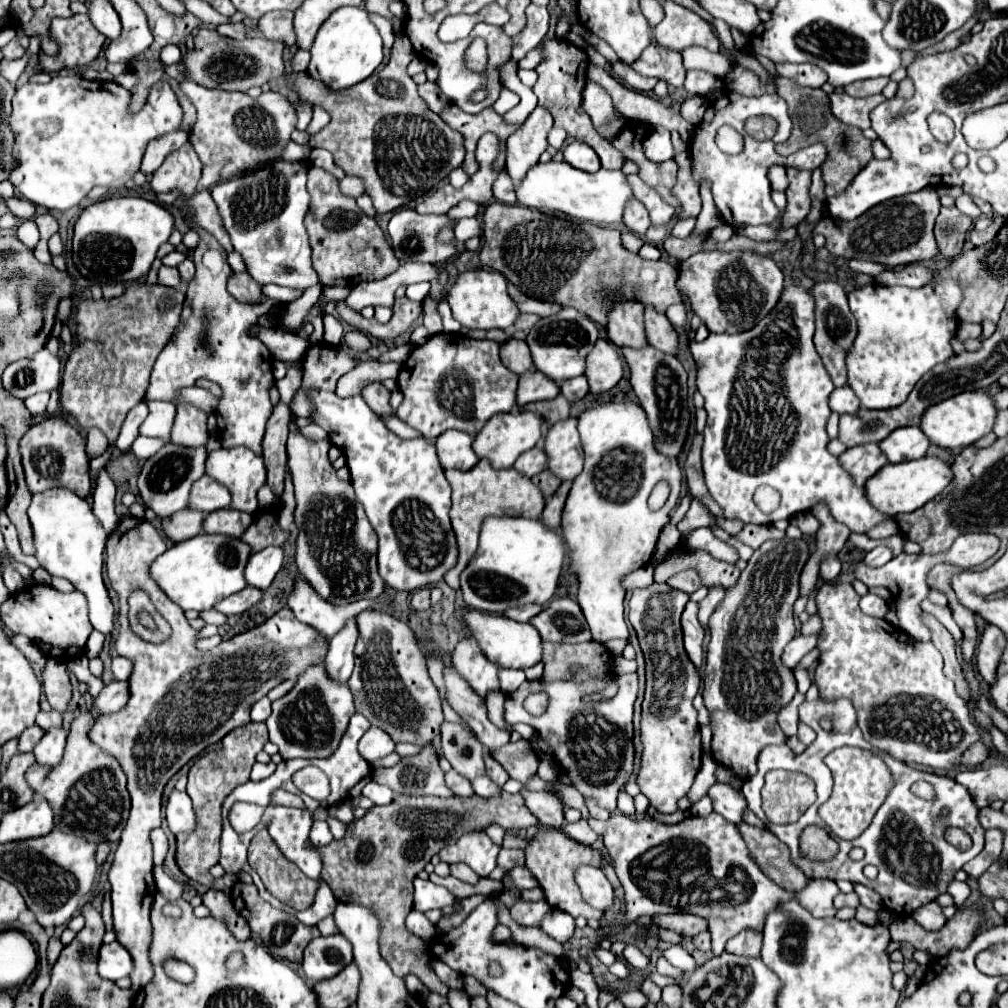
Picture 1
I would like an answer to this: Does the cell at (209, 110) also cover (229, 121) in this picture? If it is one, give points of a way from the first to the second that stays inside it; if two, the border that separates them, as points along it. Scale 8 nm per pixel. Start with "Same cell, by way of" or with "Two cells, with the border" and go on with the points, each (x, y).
Same cell, by way of (219, 115)

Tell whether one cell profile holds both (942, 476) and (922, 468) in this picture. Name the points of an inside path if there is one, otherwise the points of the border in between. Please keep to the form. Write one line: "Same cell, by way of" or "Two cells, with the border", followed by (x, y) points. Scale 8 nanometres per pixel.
Same cell, by way of (931, 475)

